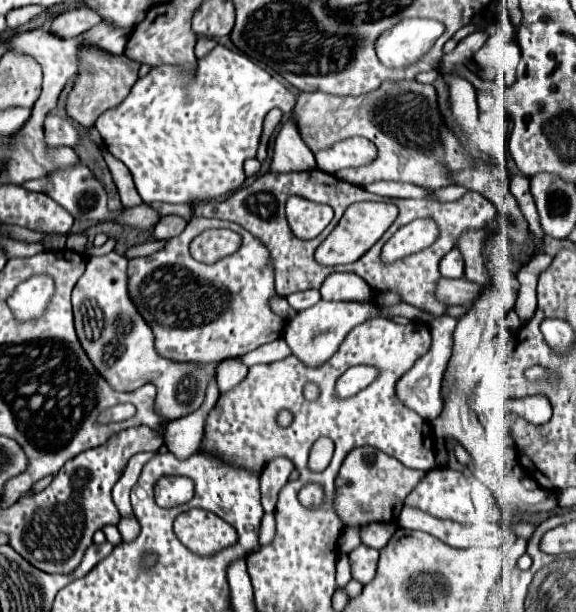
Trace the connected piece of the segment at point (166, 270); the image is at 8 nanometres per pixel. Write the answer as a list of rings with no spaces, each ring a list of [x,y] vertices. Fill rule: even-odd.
[[[192,217],[188,227],[174,239],[168,241],[168,245],[148,257],[136,257],[130,261],[130,297],[134,297],[138,311],[142,317],[146,317],[146,323],[154,329],[156,335],[156,349],[162,357],[176,359],[176,361],[224,361],[232,357],[240,357],[242,353],[254,351],[260,345],[272,343],[284,335],[286,319],[276,315],[270,309],[270,299],[276,295],[274,289],[274,277],[268,261],[266,247],[252,237],[246,229],[242,229],[238,223],[220,221],[220,219],[208,219],[208,217]],[[226,227],[242,235],[240,249],[216,261],[214,265],[200,263],[192,259],[188,245],[196,235],[200,235],[206,229],[218,229]]]

